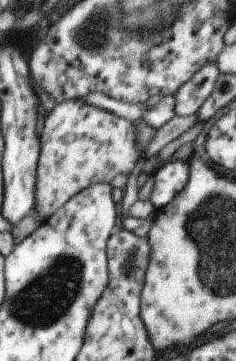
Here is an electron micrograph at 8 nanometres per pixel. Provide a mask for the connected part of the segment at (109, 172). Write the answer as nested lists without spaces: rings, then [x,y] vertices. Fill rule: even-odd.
[[[82,98],[65,99],[62,103],[50,107],[39,140],[41,149],[37,163],[34,208],[36,219],[42,222],[83,189],[94,184],[110,184],[116,175],[122,173],[130,175],[145,160],[145,153],[142,153],[138,147],[138,131],[131,121],[106,109],[88,105],[82,101]]]

